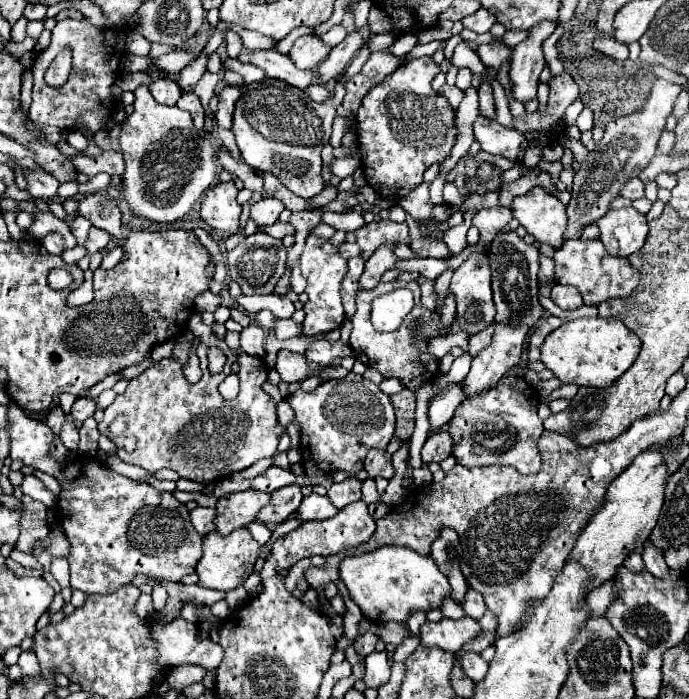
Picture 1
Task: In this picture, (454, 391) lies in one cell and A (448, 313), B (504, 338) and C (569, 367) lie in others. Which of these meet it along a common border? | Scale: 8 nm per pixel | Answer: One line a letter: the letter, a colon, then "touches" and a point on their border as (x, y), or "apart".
A: apart
B: touches (462, 389)
C: apart

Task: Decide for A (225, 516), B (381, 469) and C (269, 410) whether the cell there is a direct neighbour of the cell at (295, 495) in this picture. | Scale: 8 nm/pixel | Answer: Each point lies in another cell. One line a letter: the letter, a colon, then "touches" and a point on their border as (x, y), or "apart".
A: touches (264, 506)
B: apart
C: apart

